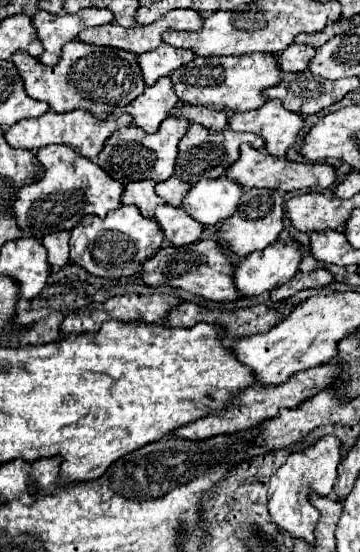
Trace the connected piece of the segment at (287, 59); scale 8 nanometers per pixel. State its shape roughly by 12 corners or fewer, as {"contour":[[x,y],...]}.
{"contour":[[290,44],[276,56],[282,72],[304,72],[314,48]]}

